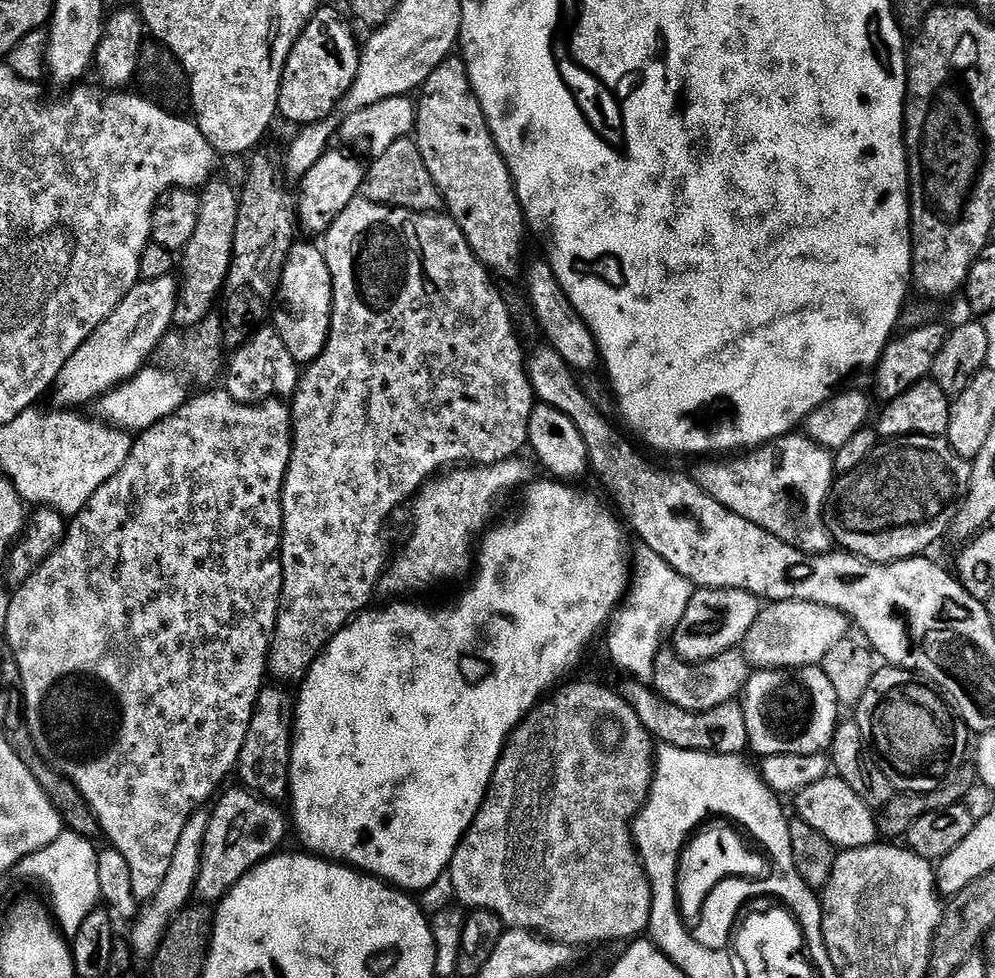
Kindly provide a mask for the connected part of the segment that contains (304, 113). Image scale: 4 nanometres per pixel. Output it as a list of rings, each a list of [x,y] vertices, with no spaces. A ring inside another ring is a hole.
[[[319,7],[288,56],[280,83],[279,115],[293,120],[296,126],[312,124],[312,118],[322,120],[322,114],[333,115],[344,99],[342,90],[348,92],[356,81],[361,49],[352,52],[352,46],[357,42],[357,37],[348,29],[347,22],[339,20],[334,9]],[[324,48],[344,48],[343,67],[336,64],[336,56],[332,56],[332,52],[324,52]]]

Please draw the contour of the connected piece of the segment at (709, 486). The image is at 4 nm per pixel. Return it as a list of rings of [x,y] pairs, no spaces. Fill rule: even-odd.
[[[789,434],[779,436],[768,444],[761,444],[759,448],[733,455],[723,462],[705,463],[708,465],[698,474],[698,481],[709,495],[729,511],[757,524],[762,530],[788,543],[801,554],[829,553],[834,548],[834,537],[828,531],[826,519],[826,505],[832,495],[834,483],[832,458],[834,460],[831,451],[816,444],[807,434]]]

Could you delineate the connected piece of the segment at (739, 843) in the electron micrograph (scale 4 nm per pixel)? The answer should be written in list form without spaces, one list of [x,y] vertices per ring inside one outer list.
[[[714,812],[714,816],[700,818],[700,836],[692,836],[680,852],[680,856],[684,856],[684,868],[680,868],[680,876],[676,876],[676,880],[680,880],[680,888],[670,890],[680,892],[680,900],[684,900],[684,904],[696,904],[692,896],[698,896],[698,884],[712,884],[722,880],[724,874],[732,872],[772,874],[772,864],[764,864],[764,860],[752,860],[752,856],[756,856],[756,840],[760,838],[746,824],[740,828],[740,840],[736,838],[736,814]]]

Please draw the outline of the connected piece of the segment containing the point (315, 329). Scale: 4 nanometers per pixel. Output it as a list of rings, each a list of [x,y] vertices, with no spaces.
[[[293,243],[279,269],[279,280],[280,313],[274,324],[297,365],[307,366],[322,354],[332,329],[332,275],[323,247],[319,243]]]

